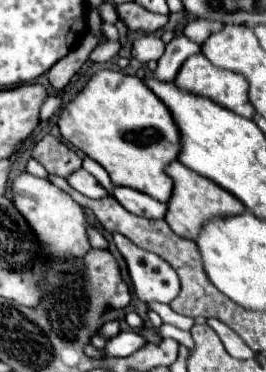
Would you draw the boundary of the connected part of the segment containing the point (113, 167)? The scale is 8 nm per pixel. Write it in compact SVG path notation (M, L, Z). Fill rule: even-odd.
M110 70L96 72L90 78L90 82L84 86L84 90L70 104L66 104L66 108L60 114L58 128L68 144L80 148L86 156L94 158L98 164L106 168L114 186L134 188L138 192L150 194L160 202L168 202L172 198L174 186L172 186L172 178L166 176L166 166L178 160L182 148L180 130L166 104L140 78L126 76L120 72L110 72Z

